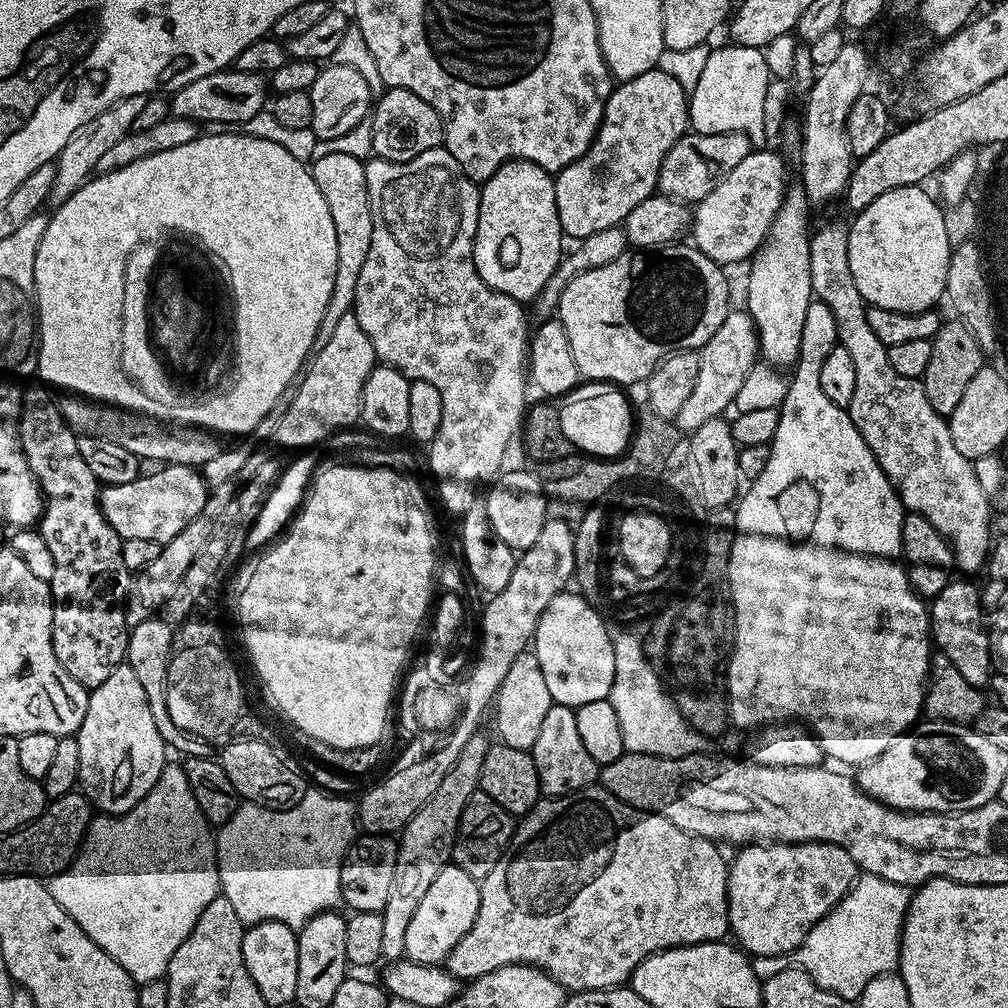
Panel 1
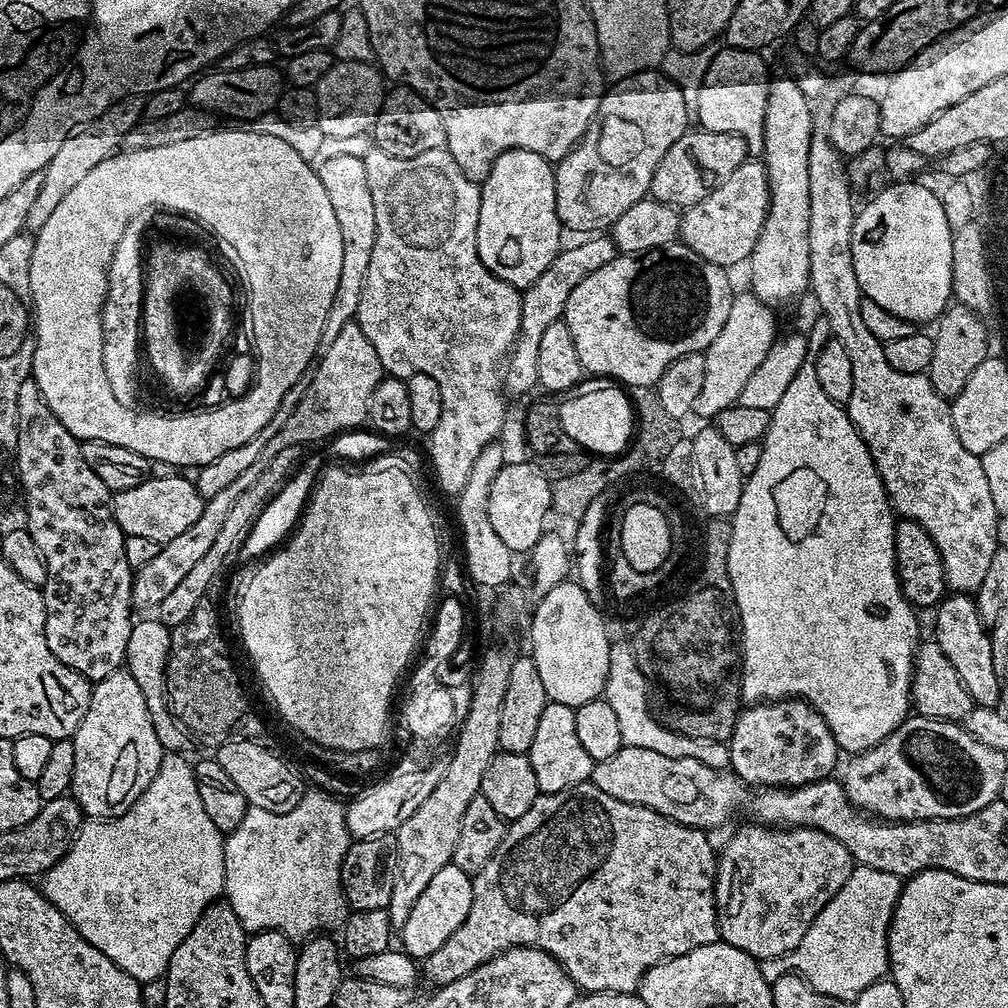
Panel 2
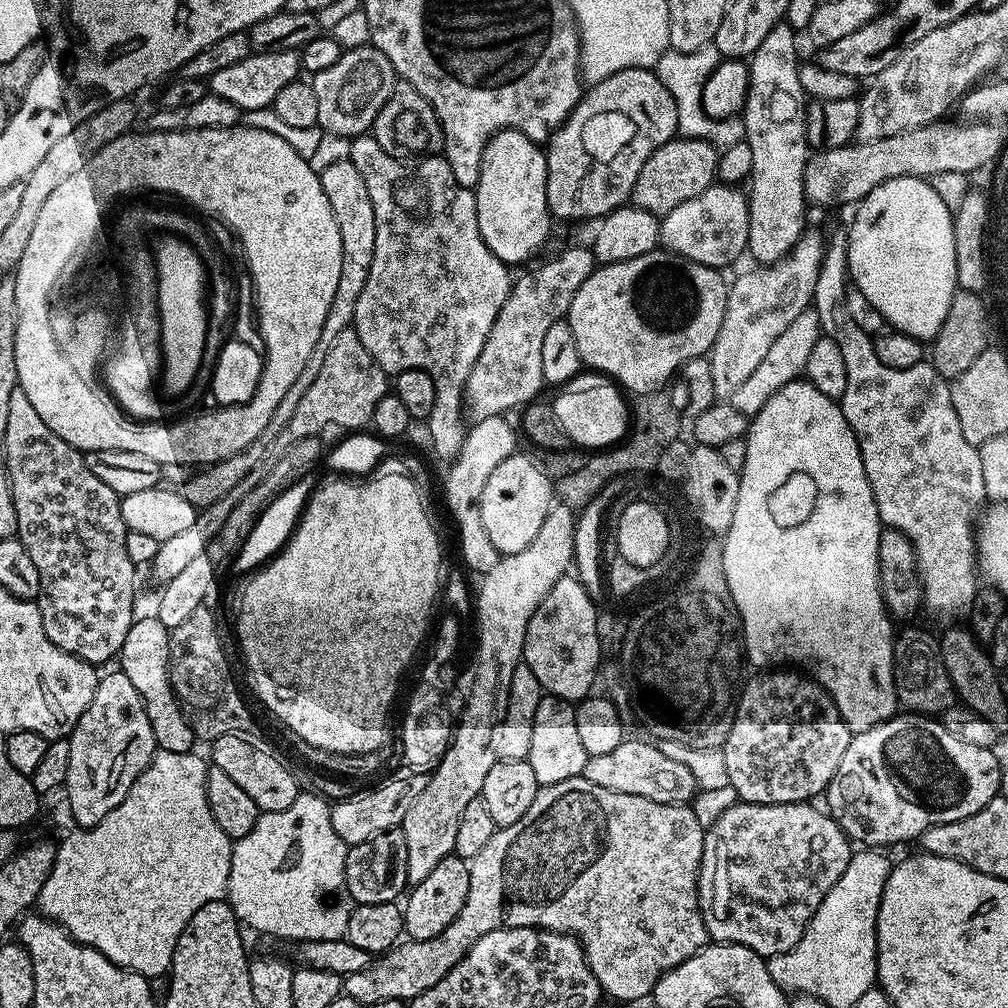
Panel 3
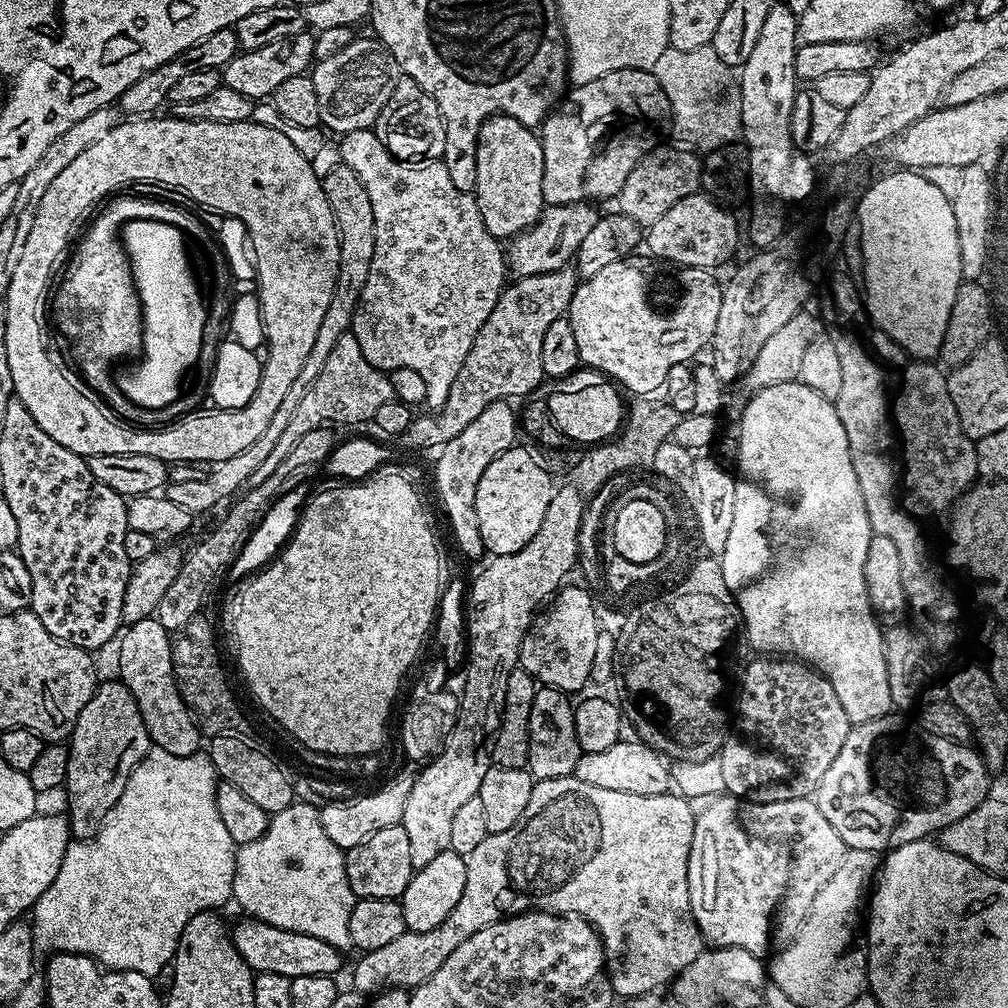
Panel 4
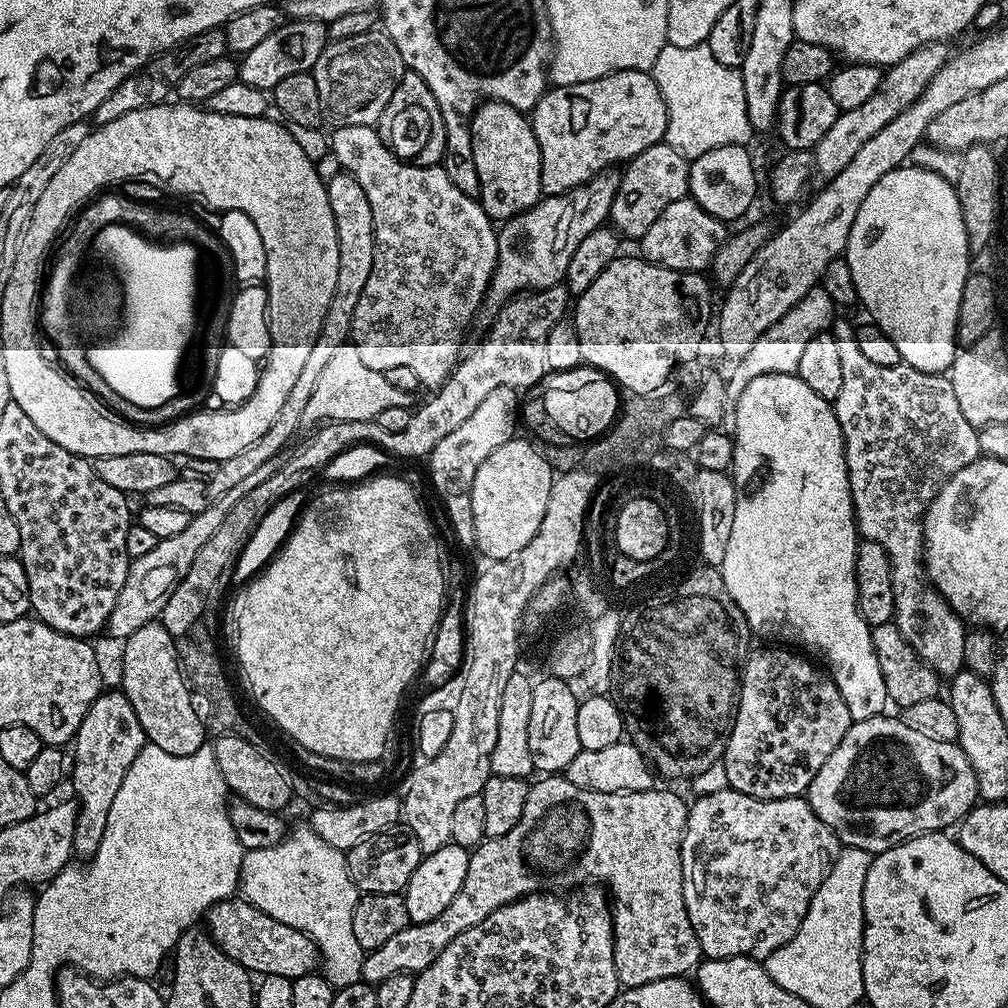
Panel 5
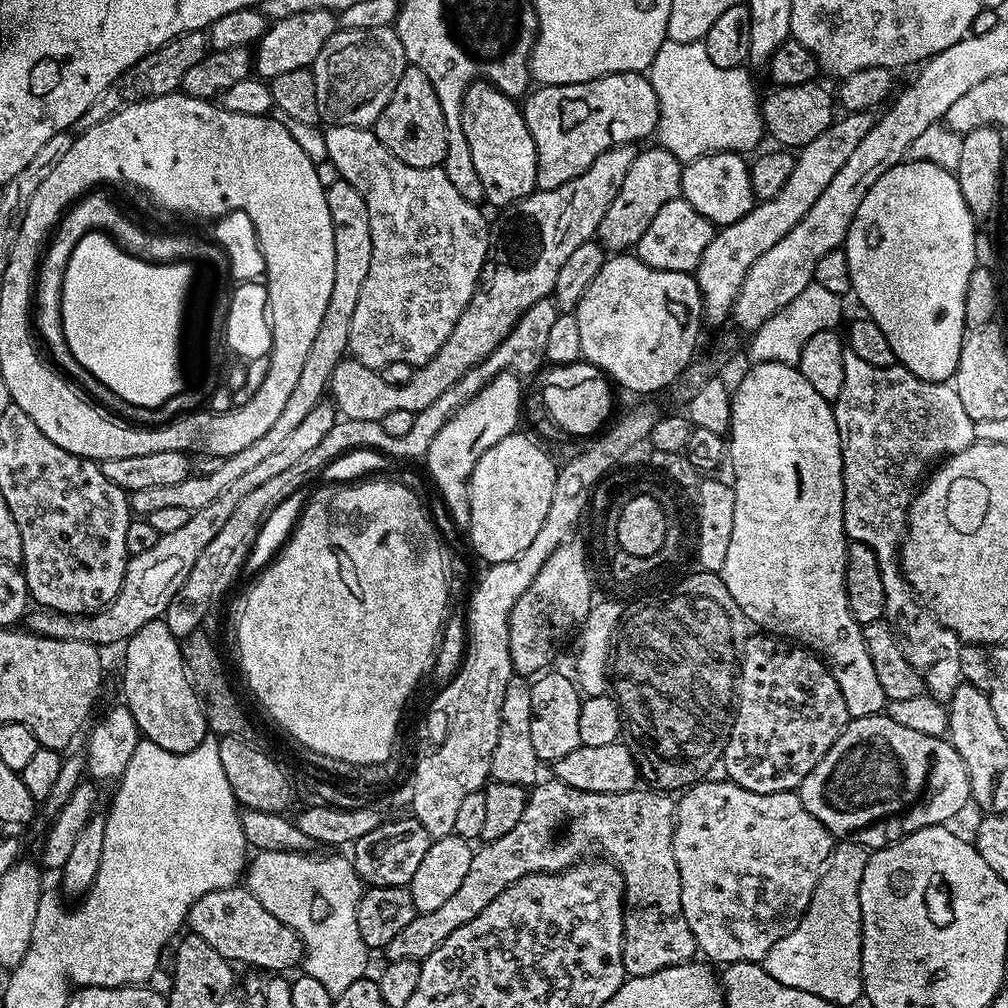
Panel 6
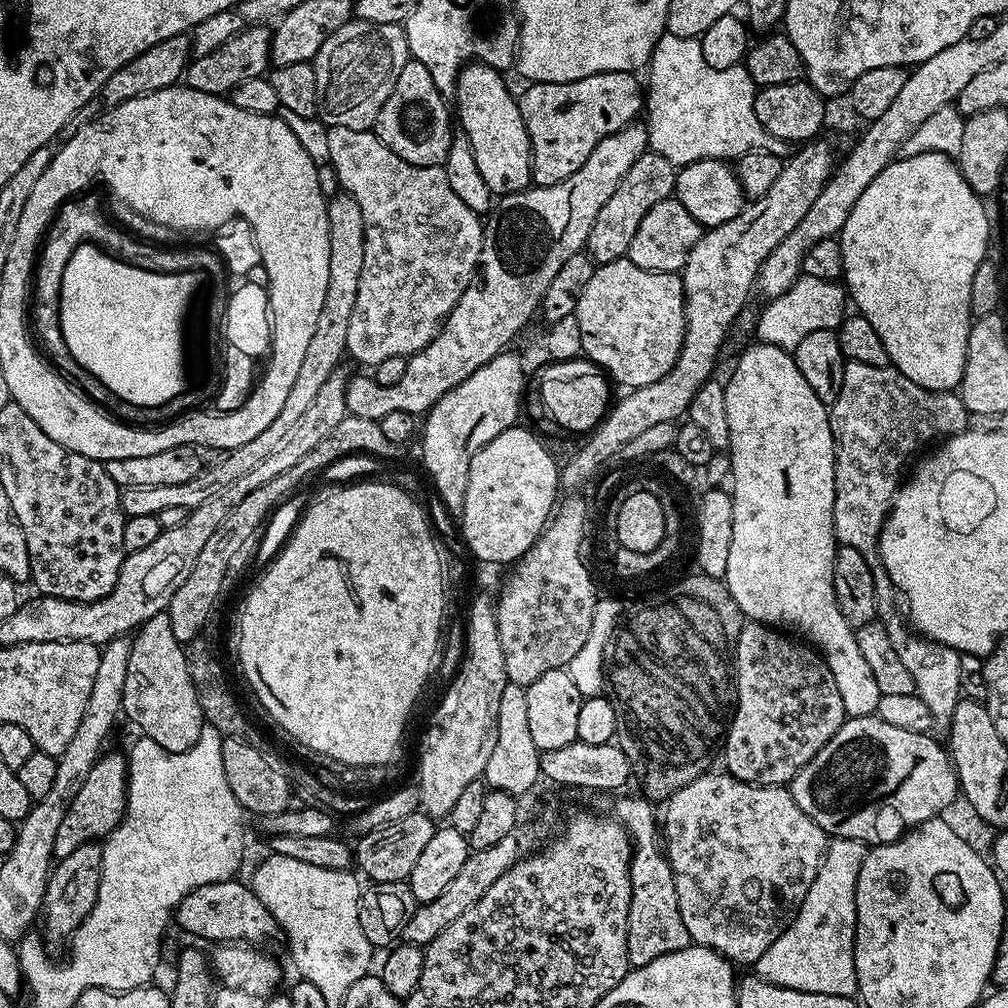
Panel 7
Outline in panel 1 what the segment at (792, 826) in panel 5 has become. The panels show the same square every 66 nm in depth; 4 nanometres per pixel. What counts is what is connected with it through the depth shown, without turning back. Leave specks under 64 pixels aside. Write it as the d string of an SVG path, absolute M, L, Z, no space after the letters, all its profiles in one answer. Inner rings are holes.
M761 842L739 849L728 866L728 926L735 943L757 956L788 956L858 879L854 858L837 844Z

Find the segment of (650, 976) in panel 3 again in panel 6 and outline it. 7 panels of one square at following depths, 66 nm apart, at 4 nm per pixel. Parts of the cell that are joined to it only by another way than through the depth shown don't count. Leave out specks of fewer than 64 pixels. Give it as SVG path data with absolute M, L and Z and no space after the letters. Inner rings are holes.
M548 778L548 781L537 783L529 791L526 810L522 810L522 822L510 830L510 834L502 834L502 838L481 843L473 851L470 871L462 886L454 890L453 896L438 906L433 912L422 912L412 919L397 936L390 938L386 949L388 960L425 960L458 926L466 926L470 918L478 918L478 914L502 890L506 890L518 878L529 876L535 872L563 872L572 867L578 858L583 857L592 848L601 848L603 855L622 874L624 879L624 970L629 977L654 974L658 970L666 970L670 966L687 964L697 955L696 939L682 914L682 886L678 862L674 858L674 830L676 829L676 800L669 793L659 790L640 792L619 792L618 794L594 794L586 790L574 790L574 786L566 786L561 780Z

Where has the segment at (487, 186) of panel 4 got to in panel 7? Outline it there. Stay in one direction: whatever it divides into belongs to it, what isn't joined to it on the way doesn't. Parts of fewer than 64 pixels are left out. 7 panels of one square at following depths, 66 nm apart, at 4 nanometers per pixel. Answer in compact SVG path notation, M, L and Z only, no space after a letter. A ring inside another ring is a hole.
M469 62L456 79L454 116L459 131L470 142L478 174L482 174L493 197L522 192L532 184L532 147L517 97L504 85L499 71L479 62Z

